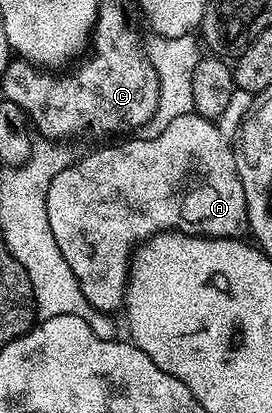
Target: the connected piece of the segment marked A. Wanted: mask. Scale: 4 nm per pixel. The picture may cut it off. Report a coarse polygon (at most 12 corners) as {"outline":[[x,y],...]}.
{"outline":[[196,112],[108,144],[46,190],[66,266],[124,303],[158,232],[236,238],[230,140]]}

